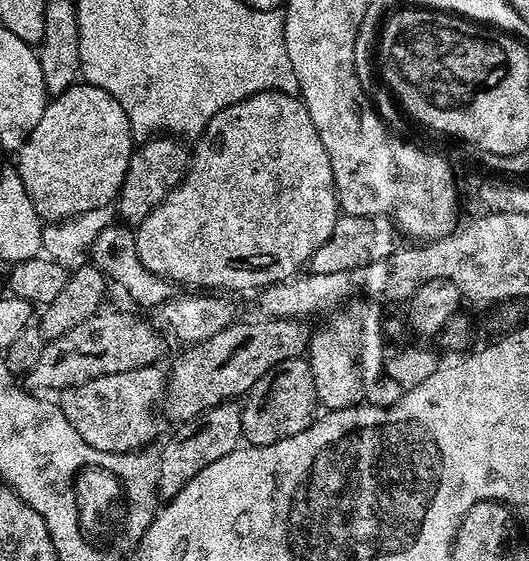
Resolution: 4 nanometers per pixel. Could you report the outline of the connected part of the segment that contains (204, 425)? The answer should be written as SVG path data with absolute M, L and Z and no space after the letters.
M238 401L220 403L203 413L194 427L194 433L188 434L179 445L176 438L170 437L166 446L161 446L159 498L169 499L176 496L180 491L184 491L184 487L188 487L188 483L192 483L192 479L196 479L196 475L200 475L200 471L204 471L204 467L208 467L208 463L216 463L216 459L224 459L224 455L239 448L243 440L242 405Z

